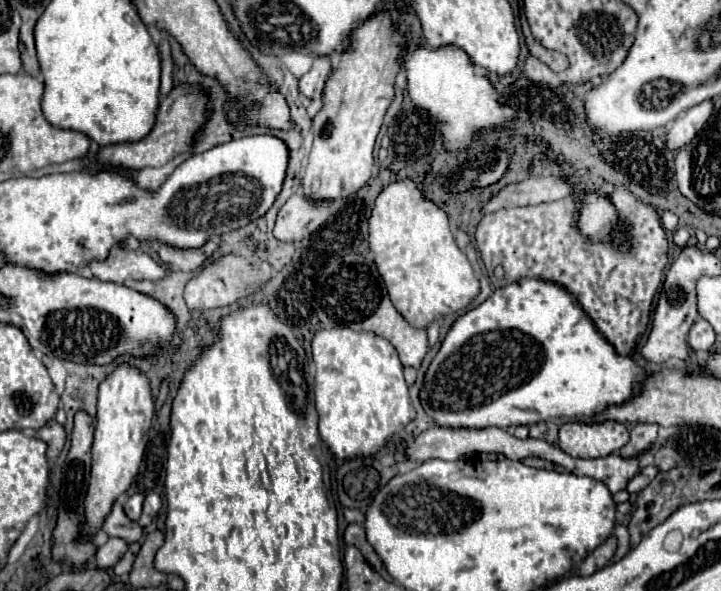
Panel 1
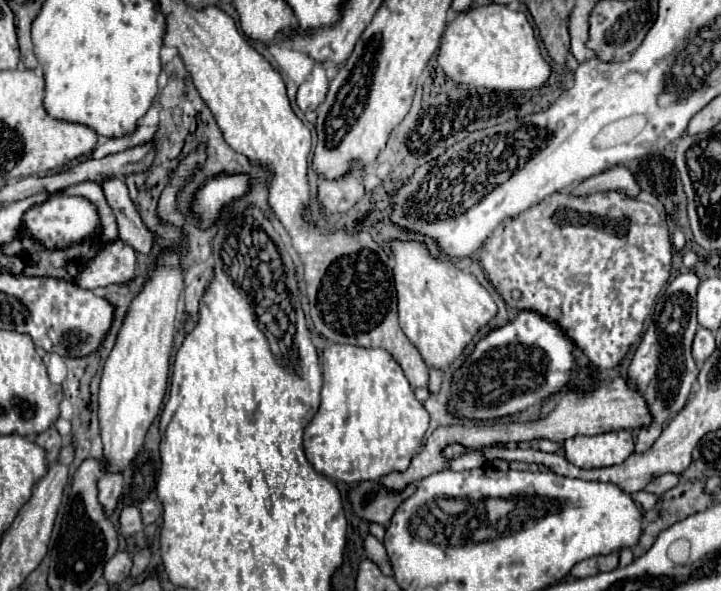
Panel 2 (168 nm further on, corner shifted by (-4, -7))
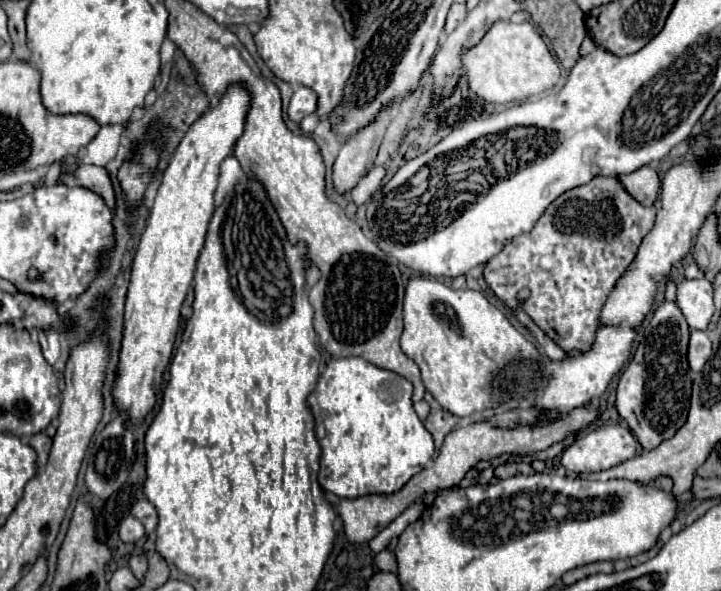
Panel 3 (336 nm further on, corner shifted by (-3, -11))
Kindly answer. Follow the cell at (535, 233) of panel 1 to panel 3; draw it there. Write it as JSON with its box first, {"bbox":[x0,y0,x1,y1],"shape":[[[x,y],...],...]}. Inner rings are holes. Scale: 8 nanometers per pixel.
{"bbox":[485,177,657,353],"shape":[[[595,177],[589,183],[559,195],[545,209],[545,213],[539,217],[539,221],[529,233],[519,235],[517,239],[511,239],[505,245],[505,249],[485,265],[485,281],[505,305],[509,305],[511,309],[521,305],[525,313],[565,353],[589,351],[595,339],[595,331],[599,327],[601,307],[609,291],[617,283],[617,279],[623,275],[625,267],[633,261],[637,247],[641,245],[641,239],[653,229],[655,215],[657,215],[657,209],[645,207],[639,201],[635,201],[625,191],[619,177]],[[525,287],[529,289],[529,299],[519,303],[517,293]]]}

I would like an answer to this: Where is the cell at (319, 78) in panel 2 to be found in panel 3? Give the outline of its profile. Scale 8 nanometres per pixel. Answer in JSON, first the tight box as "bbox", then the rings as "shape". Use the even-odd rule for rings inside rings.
{"bbox":[287,87,317,123],"shape":[[[299,87],[289,103],[287,115],[291,121],[299,123],[305,115],[311,115],[317,109],[317,95],[313,95],[313,91],[309,91],[309,87]]]}

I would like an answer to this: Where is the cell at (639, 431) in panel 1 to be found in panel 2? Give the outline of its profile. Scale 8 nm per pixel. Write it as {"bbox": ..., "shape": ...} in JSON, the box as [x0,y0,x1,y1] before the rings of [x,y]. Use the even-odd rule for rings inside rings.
{"bbox":[628,269,702,453],"shape":[[[690,269],[686,273],[680,273],[672,283],[668,283],[664,297],[660,297],[660,301],[656,303],[650,327],[644,333],[642,343],[636,349],[632,363],[628,367],[628,377],[632,379],[634,387],[642,391],[654,415],[654,423],[650,427],[640,429],[636,437],[636,453],[648,451],[654,445],[654,441],[662,433],[662,427],[684,407],[692,383],[698,377],[698,367],[690,355],[690,347],[694,333],[698,329],[696,291],[700,281],[702,279],[698,277],[698,273]]]}

